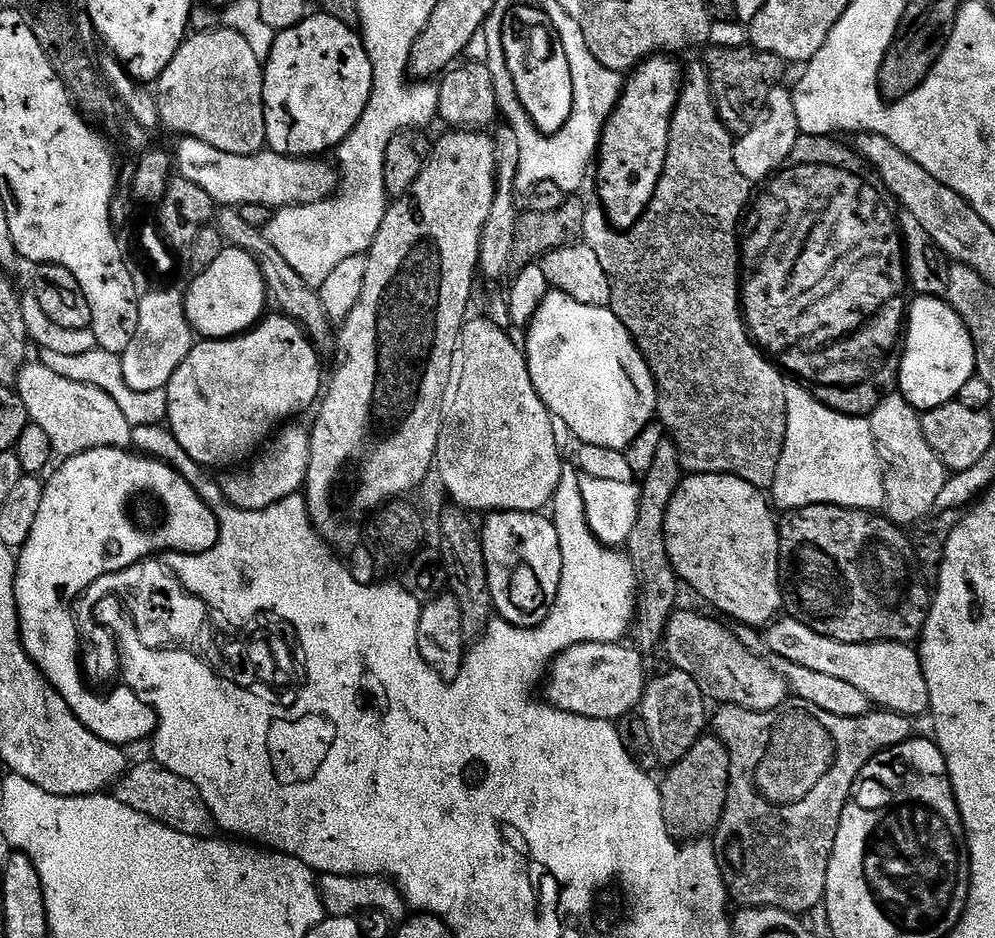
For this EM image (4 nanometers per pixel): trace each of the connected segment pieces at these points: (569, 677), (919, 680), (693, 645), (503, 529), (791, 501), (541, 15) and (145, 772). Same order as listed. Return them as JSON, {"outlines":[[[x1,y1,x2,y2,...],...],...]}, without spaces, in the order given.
{"outlines":[[[617,642,615,644,575,644,574,646,567,648,562,655,556,657,552,661,551,669,546,677,546,688,548,684,548,696,546,695,547,703,555,705,556,708,563,712,569,712,570,714,578,714,582,718,594,718,595,720,610,720,613,722,620,722,627,712,635,713,640,707,640,701,644,699,645,689,649,685,650,672,644,669,644,660,635,652,632,648,627,648,627,643]],[[777,619,767,629,768,638,766,634,766,644,768,640,777,657,850,682,850,685,864,691,875,705,890,712,899,712,901,716,917,718,931,709,932,699,924,677,924,665,915,647,904,642,847,644,815,632,811,623,803,619,784,619]],[[679,609,669,617,666,629,667,637,674,638,672,652,670,654,673,664,679,671,689,673,699,682,700,687,713,700,720,704,740,705,755,712,770,712,787,703,790,696,790,689,787,680,781,673,774,669,767,660,764,661,756,656,753,649,741,643,737,635,731,632,718,621,708,618,702,614,690,610]],[[490,512,482,524,488,585,499,619,516,628,536,628,547,620,564,583,564,545,559,527,540,512]],[[793,391,789,395,788,429,784,450,780,455,776,481,770,489,771,499,777,509,785,508,788,514,795,514,801,508,809,508,815,504,833,504,843,508,880,510,885,507,887,501,885,477,886,465,877,444,875,430,872,429,868,418,847,416,834,411,833,408,827,408,811,391]],[[540,8,515,9,504,35,505,52,517,94,539,132,554,135,571,117,575,102,571,62,553,25,553,17]],[[133,763,128,771,116,781,114,795,126,806,139,812,145,812,150,818,178,830,182,834,202,836,205,838,213,835,214,821,204,795,192,783,178,774,174,774,163,764]]]}

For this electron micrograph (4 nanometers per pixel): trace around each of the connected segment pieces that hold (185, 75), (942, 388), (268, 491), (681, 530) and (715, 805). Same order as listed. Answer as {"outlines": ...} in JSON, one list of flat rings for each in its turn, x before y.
{"outlines":[[[218,26,213,32,200,32,189,35,185,39,183,46,181,46,178,54,170,62,170,66,166,68,164,73,160,75,158,87,160,87,160,96,158,92,158,116,168,128,173,128,176,132,181,132,179,135,184,138,191,138,194,140,201,140,210,146,214,146,220,152,226,154,242,154,243,156,253,156,255,152,265,151,268,143,268,131,266,130,266,114,264,113,264,74,266,68,262,63,262,57,255,53,252,49,251,42,244,37,242,33,236,32,232,28,225,26]],[[920,294,911,301,899,368,899,391,913,408,924,414,955,401,972,376,974,380,978,372,976,342,963,317,947,299]],[[292,426,281,427,275,439,251,463,229,471,232,472,229,476,218,480,219,488,224,491,224,497,229,503,248,511,260,512,263,508,281,504,286,498,297,495,307,485,312,458,312,433,307,427,288,427]],[[702,472,687,475,686,478,680,489,678,486,673,491,665,520,666,554,677,577,683,583,685,580,718,611,741,620,738,621,741,625,771,625,781,615,784,588,780,585,782,532,776,529,776,520,772,517,774,508,769,497,750,482,737,476,727,476,725,472]],[[715,734,701,736,683,759,667,771,664,784,662,780,662,791,671,827,684,838,704,838,709,835,707,832,715,828,717,831,728,811,728,794,732,787,732,756,724,741]]]}

